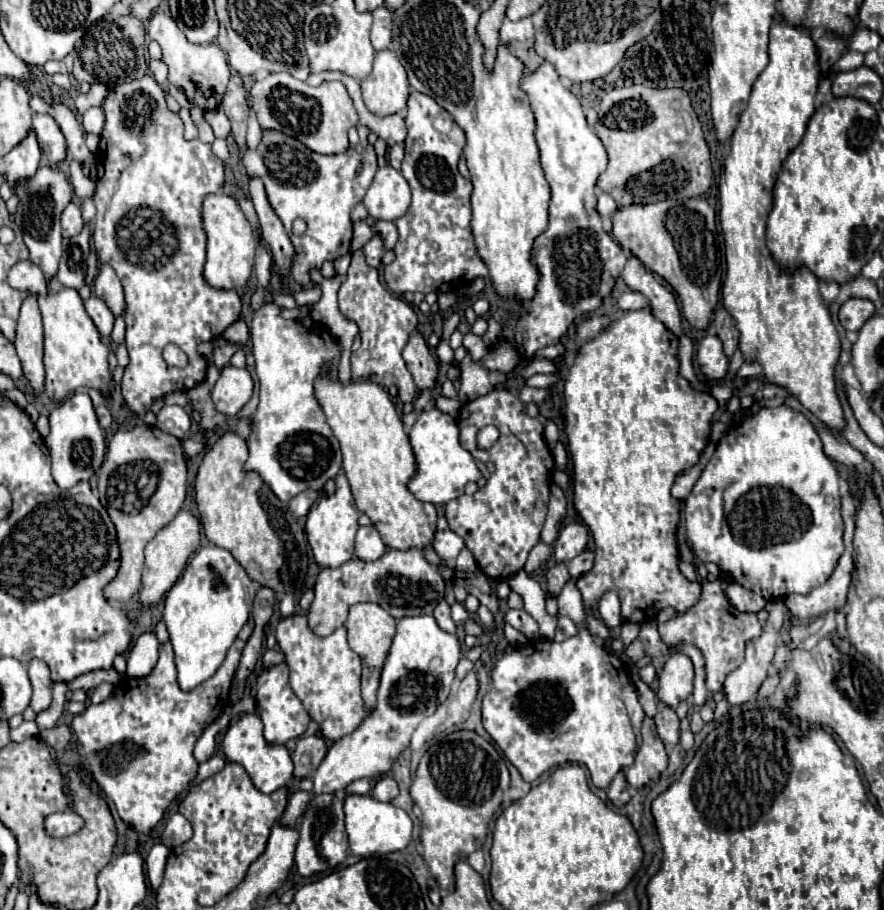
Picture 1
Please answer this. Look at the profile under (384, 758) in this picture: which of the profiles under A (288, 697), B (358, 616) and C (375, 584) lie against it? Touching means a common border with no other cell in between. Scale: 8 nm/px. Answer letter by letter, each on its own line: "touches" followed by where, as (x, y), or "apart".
A: apart
B: touches (382, 666)
C: touches (414, 615)

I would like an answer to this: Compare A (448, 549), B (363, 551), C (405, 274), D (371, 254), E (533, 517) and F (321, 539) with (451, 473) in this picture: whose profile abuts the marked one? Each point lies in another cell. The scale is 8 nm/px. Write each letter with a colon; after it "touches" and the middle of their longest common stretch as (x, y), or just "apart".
A: apart
B: apart
C: apart
D: apart
E: touches (461, 445)
F: apart

